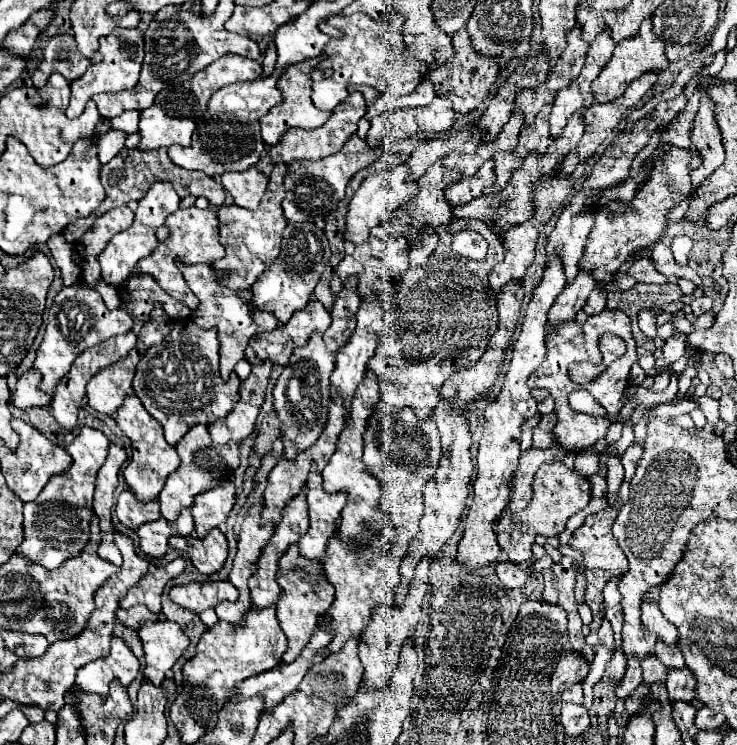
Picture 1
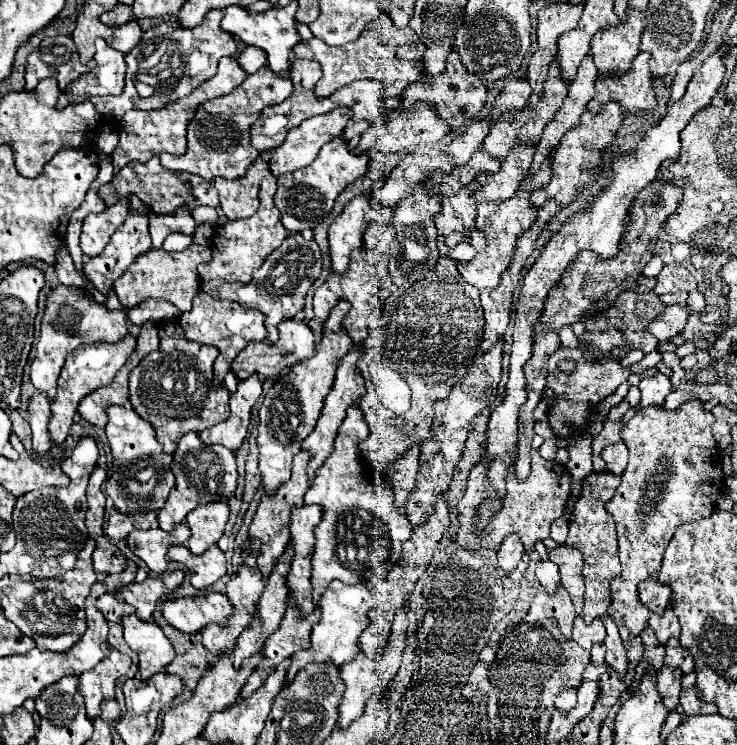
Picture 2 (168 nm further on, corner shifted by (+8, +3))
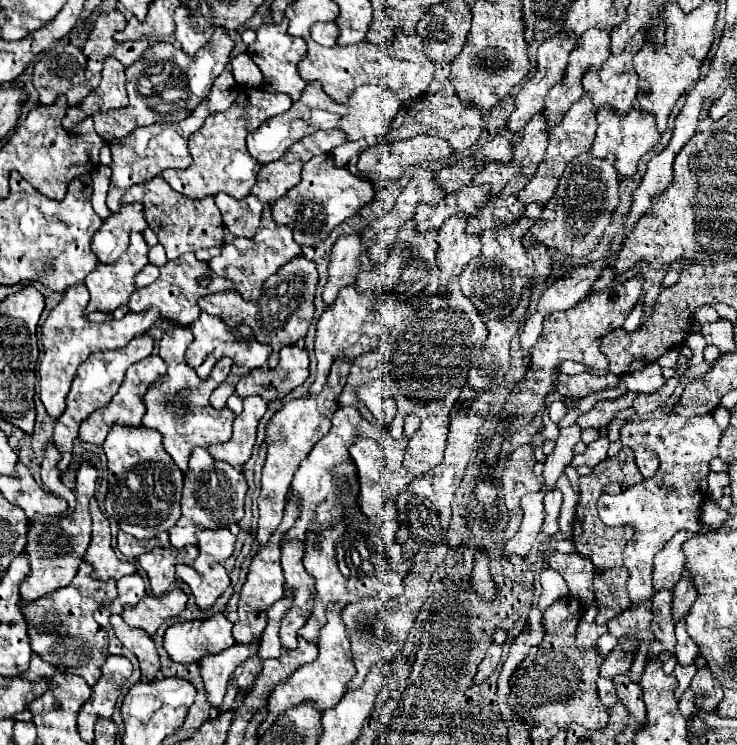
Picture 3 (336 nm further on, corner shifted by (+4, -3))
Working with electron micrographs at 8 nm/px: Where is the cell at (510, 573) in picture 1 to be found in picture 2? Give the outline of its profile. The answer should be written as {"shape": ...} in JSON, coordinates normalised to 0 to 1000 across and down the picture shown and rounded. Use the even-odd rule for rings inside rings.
{"shape":[[[704,718],[685,721],[685,726],[680,729],[680,734],[674,740],[674,756],[677,756],[677,761],[682,756],[682,764],[688,758],[688,764],[691,764],[688,769],[693,769],[701,761],[701,756],[707,753],[707,748],[710,748],[710,729],[704,726]]]}

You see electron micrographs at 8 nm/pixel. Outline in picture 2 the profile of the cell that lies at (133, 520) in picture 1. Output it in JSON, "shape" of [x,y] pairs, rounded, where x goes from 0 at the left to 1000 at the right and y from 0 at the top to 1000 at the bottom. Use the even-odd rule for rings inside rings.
{"shape":[[[153,686],[145,699],[145,721],[161,726],[161,723],[172,723],[172,718],[180,710],[205,710],[205,707],[216,707],[210,686],[194,691],[170,691],[164,686]]]}

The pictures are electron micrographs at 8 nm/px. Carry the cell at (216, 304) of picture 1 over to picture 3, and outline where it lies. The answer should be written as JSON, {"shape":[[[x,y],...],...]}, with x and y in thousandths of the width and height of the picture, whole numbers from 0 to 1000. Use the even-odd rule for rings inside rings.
{"shape":[[[273,420],[270,428],[265,434],[256,436],[259,447],[265,450],[262,460],[256,463],[254,474],[251,474],[251,482],[254,482],[254,490],[256,493],[267,493],[278,485],[278,479],[286,474],[292,482],[300,482],[300,479],[313,479],[316,482],[316,495],[313,495],[313,503],[289,525],[286,530],[286,544],[292,549],[303,549],[308,536],[319,528],[319,517],[324,514],[327,506],[332,506],[335,501],[341,501],[343,495],[351,495],[357,490],[362,490],[362,482],[365,482],[365,474],[368,468],[362,468],[362,463],[351,463],[351,458],[341,458],[341,455],[327,455],[316,447],[308,444],[308,439],[303,436],[303,428],[300,426],[289,426],[289,423],[281,423],[281,420]]]}

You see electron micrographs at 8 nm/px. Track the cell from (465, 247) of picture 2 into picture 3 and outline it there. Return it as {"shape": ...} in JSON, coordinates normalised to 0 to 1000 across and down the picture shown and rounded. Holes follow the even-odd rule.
{"shape":[[[628,289],[626,291],[612,291],[612,294],[607,294],[601,299],[601,305],[593,313],[593,326],[596,326],[593,356],[596,356],[596,364],[598,364],[598,369],[596,369],[596,393],[601,399],[607,399],[607,383],[612,380],[612,374],[623,372],[626,364],[628,364],[628,358],[642,345],[647,345],[653,340],[653,323],[650,323],[650,318],[634,318],[634,313],[631,313],[634,302],[631,299],[634,299],[634,291],[628,291]]]}

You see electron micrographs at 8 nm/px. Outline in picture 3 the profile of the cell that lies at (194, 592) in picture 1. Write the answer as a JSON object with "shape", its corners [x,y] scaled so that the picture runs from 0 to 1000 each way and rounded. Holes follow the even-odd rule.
{"shape":[[[303,823],[275,834],[237,836],[224,847],[221,868],[237,890],[270,890],[278,879],[294,879],[319,866],[313,842]]]}

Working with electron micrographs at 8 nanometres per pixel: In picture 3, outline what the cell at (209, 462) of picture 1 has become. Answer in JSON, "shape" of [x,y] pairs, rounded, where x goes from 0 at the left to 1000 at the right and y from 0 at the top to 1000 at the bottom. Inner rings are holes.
{"shape":[[[265,603],[256,619],[256,632],[251,635],[251,654],[246,667],[248,691],[240,705],[229,713],[232,734],[248,737],[254,732],[267,732],[267,713],[273,710],[300,710],[322,705],[330,697],[330,672],[335,662],[335,646],[330,635],[303,619],[289,619],[281,603]]]}

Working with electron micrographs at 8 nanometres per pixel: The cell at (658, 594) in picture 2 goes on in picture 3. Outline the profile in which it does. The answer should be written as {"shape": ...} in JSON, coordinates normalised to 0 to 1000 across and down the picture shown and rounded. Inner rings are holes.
{"shape":[[[951,705],[946,715],[938,713],[921,713],[897,740],[889,745],[889,764],[886,764],[886,788],[894,791],[913,791],[916,780],[921,780],[921,769],[929,764],[929,745],[927,745],[927,729],[943,718],[965,715],[967,707]]]}

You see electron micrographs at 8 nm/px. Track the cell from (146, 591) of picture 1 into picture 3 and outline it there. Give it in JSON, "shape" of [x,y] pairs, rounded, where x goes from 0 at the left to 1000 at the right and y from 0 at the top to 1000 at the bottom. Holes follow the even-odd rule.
{"shape":[[[235,791],[218,801],[197,799],[189,812],[167,817],[164,828],[175,842],[186,842],[199,852],[208,852],[227,831],[240,828],[251,817],[251,809],[254,799],[246,791]]]}

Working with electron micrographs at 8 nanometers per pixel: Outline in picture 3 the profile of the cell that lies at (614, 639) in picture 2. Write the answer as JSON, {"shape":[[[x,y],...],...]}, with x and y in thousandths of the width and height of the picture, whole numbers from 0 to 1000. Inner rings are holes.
{"shape":[[[840,906],[840,909],[834,909],[832,914],[834,914],[834,925],[837,925],[840,941],[851,949],[853,960],[862,962],[867,979],[872,979],[872,973],[878,970],[878,957],[875,957],[872,930],[870,930],[867,919],[864,919],[864,917],[856,917],[851,906]]]}

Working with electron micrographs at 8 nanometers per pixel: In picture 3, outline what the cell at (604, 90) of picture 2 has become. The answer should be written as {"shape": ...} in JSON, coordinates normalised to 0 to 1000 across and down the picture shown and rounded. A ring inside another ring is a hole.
{"shape":[[[862,141],[862,146],[845,157],[840,157],[837,152],[829,152],[829,146],[815,146],[810,152],[810,184],[807,192],[802,197],[802,208],[805,211],[824,211],[824,208],[834,208],[834,227],[837,227],[837,238],[840,240],[856,240],[864,232],[864,219],[867,213],[886,200],[897,181],[889,173],[889,157],[878,154],[878,152],[867,152],[867,144]]]}

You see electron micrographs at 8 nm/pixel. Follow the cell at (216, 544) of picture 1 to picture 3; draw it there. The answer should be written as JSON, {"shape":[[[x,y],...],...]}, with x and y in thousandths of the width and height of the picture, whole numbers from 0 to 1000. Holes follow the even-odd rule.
{"shape":[[[292,756],[275,772],[256,758],[240,758],[240,777],[246,777],[259,788],[259,796],[265,799],[265,809],[273,820],[286,817],[289,809],[303,799],[303,793],[313,783],[311,769],[300,756]]]}

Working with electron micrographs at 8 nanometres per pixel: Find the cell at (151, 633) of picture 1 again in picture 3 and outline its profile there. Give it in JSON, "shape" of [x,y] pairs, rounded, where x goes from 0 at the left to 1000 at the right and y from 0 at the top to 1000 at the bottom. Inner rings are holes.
{"shape":[[[153,826],[148,831],[148,836],[151,836],[156,855],[167,863],[167,868],[172,868],[189,885],[191,903],[197,906],[197,911],[208,914],[210,906],[216,903],[218,890],[216,890],[216,879],[213,879],[213,871],[210,871],[210,863],[205,860],[205,855],[199,850],[194,850],[191,844],[172,842],[161,826]]]}

